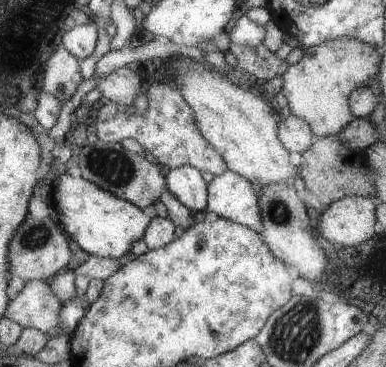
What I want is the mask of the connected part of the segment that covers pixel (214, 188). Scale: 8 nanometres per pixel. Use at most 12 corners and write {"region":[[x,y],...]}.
{"region":[[228,169],[208,185],[208,207],[260,234],[260,192]]}

